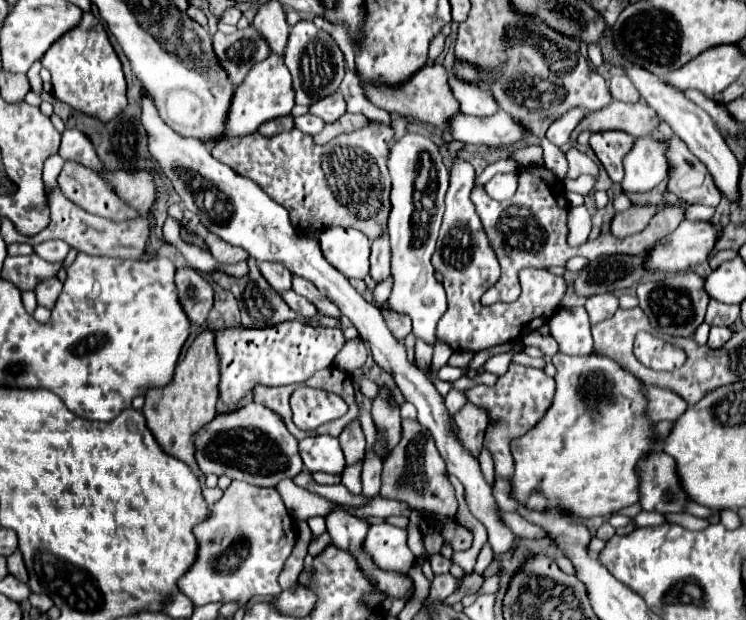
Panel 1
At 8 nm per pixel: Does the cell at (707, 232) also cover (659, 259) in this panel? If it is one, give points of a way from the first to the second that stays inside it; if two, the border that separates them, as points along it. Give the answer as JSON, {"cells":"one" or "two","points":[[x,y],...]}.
{"cells":"one","points":[[683,244]]}

